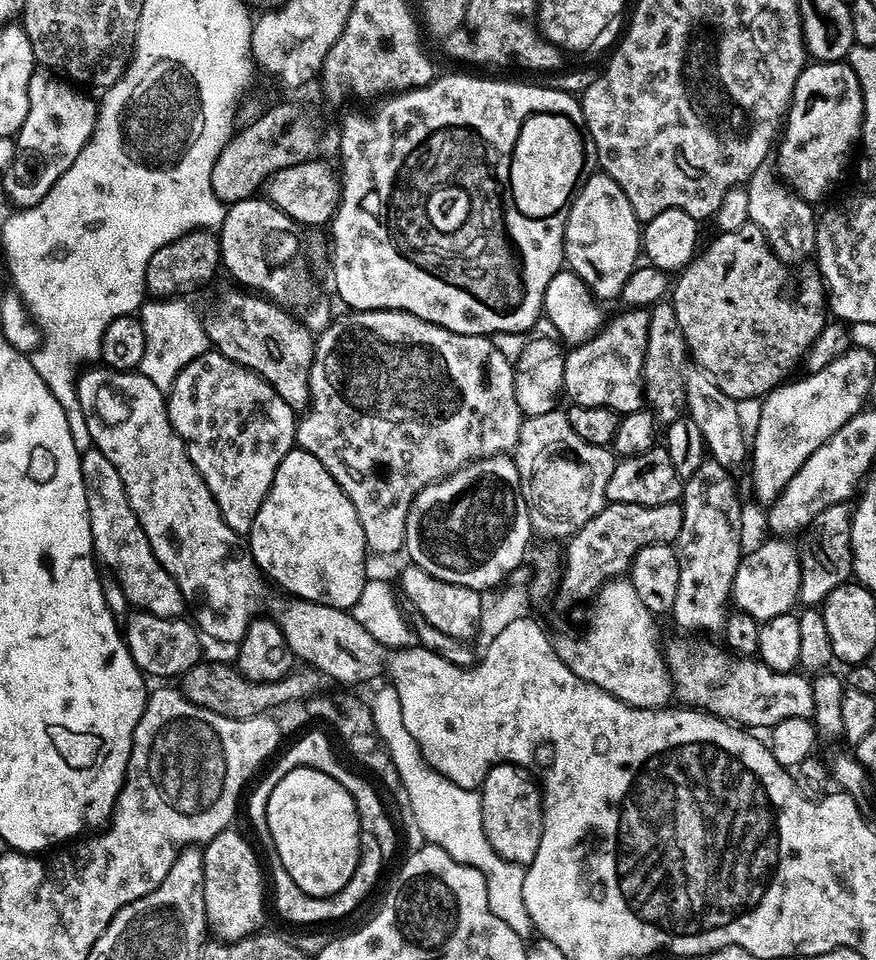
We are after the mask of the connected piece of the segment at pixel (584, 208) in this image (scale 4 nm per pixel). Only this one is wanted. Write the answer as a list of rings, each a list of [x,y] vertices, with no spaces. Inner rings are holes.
[[[599,170],[593,172],[593,176],[591,173],[572,197],[568,221],[564,227],[564,258],[567,267],[585,283],[598,301],[605,302],[612,299],[615,301],[626,286],[626,278],[630,278],[632,269],[637,267],[641,259],[642,222],[634,214],[630,198],[622,194],[622,186],[618,186],[618,182],[614,182],[614,178],[610,178],[604,172]]]

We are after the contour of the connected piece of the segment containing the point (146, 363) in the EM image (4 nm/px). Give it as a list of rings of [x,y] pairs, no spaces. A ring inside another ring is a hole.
[[[152,298],[140,305],[138,317],[142,324],[142,330],[145,331],[145,349],[138,371],[141,376],[150,378],[150,382],[154,382],[154,386],[158,386],[158,390],[165,394],[172,391],[181,370],[190,366],[190,362],[194,362],[194,358],[198,358],[210,348],[201,313],[195,312],[187,304],[188,302],[184,298]]]

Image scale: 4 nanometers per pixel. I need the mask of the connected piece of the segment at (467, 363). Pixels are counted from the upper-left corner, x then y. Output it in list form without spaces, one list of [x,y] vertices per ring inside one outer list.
[[[354,312],[343,313],[324,333],[315,337],[316,358],[310,366],[308,375],[308,407],[299,417],[296,425],[296,444],[302,450],[314,454],[326,470],[342,486],[346,498],[354,502],[354,510],[358,510],[358,522],[362,522],[362,534],[368,543],[369,553],[377,552],[380,556],[392,556],[404,547],[406,538],[406,518],[410,514],[410,506],[414,498],[426,486],[444,479],[444,477],[471,464],[473,460],[481,460],[487,456],[508,454],[515,449],[520,427],[524,421],[524,413],[518,406],[518,398],[514,398],[513,361],[496,345],[495,339],[486,336],[467,336],[454,334],[442,326],[434,326],[422,318],[409,312]]]

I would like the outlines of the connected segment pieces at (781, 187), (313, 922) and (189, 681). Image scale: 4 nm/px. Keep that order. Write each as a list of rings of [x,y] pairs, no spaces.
[[[761,170],[755,172],[752,179],[747,181],[748,216],[751,223],[757,224],[768,239],[773,254],[789,266],[799,265],[813,255],[816,250],[817,213],[812,213],[813,205],[801,199],[791,188],[778,179],[775,171]]]
[[[363,834],[360,841],[360,861],[346,886],[338,890],[338,894],[333,896],[315,896],[312,900],[296,900],[296,888],[292,888],[294,878],[286,874],[286,866],[282,866],[282,858],[273,860],[268,856],[266,868],[270,873],[270,888],[276,891],[276,908],[280,911],[280,916],[284,920],[289,920],[292,924],[306,924],[302,926],[324,926],[327,920],[340,920],[343,916],[348,916],[368,895],[372,892],[372,887],[380,880],[380,871],[386,868],[386,862],[381,855],[381,847],[378,846],[377,839],[371,834]]]
[[[204,658],[190,671],[185,672],[182,677],[182,691],[186,699],[214,714],[222,714],[222,718],[245,720],[271,713],[273,711],[271,708],[280,708],[283,704],[294,703],[295,700],[304,702],[309,697],[315,697],[321,691],[319,688],[326,684],[324,676],[316,669],[307,666],[301,667],[301,672],[299,670],[289,672],[281,680],[258,682],[246,679],[239,668],[228,664],[219,664],[216,660]]]

